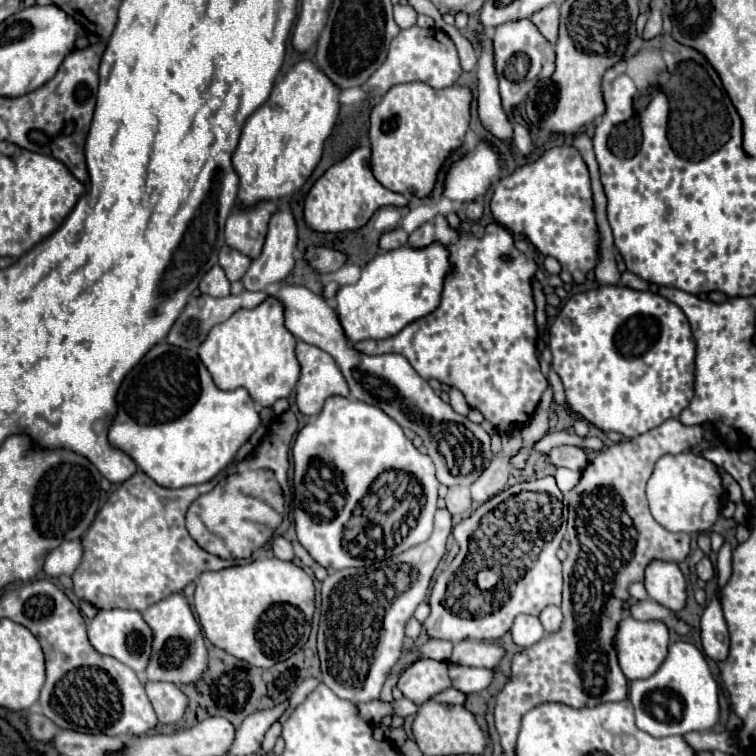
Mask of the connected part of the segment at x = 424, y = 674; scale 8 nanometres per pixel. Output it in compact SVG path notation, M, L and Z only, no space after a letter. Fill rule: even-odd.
M419 660L401 676L397 688L403 692L405 698L423 704L437 692L451 686L447 678L447 666L447 662Z

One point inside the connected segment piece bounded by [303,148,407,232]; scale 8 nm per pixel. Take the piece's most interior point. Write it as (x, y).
(344, 198)

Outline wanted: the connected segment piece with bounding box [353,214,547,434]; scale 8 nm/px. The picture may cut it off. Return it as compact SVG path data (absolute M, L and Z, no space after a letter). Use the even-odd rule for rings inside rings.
M437 214L431 222L421 224L415 232L409 234L411 248L427 248L427 244L433 244L433 242L443 244L449 250L449 260L451 260L451 268L449 268L449 274L445 276L441 302L437 310L431 312L429 316L413 320L393 338L363 340L353 344L353 348L369 356L401 354L409 360L415 372L425 380L435 378L447 386L461 390L467 404L471 408L477 408L485 416L485 420L489 420L495 426L499 434L509 432L513 428L521 428L535 414L541 394L547 388L547 378L541 374L537 350L535 350L537 326L535 326L532 282L537 264L515 248L511 232L507 232L499 224L487 224L483 238L475 238L471 232L453 228L445 220L445 216ZM503 254L509 254L513 262L503 262L501 260Z

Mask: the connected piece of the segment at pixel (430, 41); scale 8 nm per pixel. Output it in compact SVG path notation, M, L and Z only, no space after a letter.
M413 26L413 28L401 30L395 36L395 40L389 46L387 60L367 80L363 90L369 94L385 94L391 86L405 84L405 82L423 82L423 84L429 84L431 88L447 88L447 86L455 86L461 72L463 70L459 66L457 48L443 30L437 30L437 28L425 30L419 26Z

